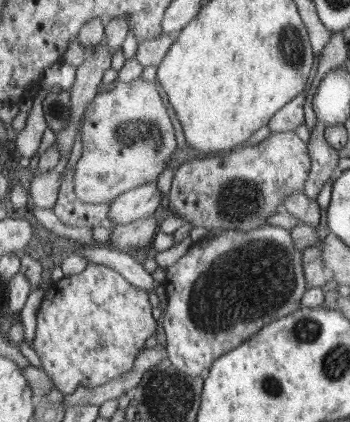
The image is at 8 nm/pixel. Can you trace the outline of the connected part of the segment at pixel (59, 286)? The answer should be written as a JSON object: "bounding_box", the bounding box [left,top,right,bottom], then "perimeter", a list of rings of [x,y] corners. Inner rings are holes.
{"bounding_box":[33,262,158,395],"perimeter":[[[90,262],[81,274],[54,281],[45,290],[37,312],[33,349],[40,357],[42,367],[54,386],[67,395],[76,392],[79,387],[90,389],[102,386],[125,372],[130,372],[138,354],[145,348],[146,340],[154,335],[156,328],[158,321],[152,318],[148,294],[139,287],[131,286],[128,280],[112,267]]]}

